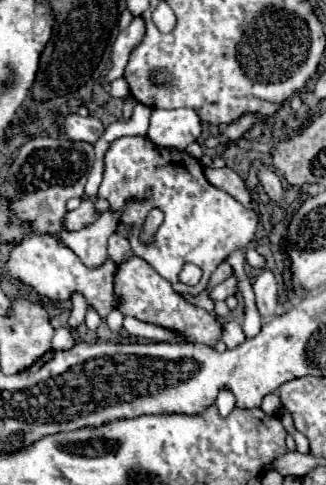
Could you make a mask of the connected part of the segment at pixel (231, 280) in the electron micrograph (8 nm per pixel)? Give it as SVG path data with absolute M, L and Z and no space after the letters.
M232 272L222 284L218 284L218 286L214 288L214 292L230 292L230 296L236 294L236 292L238 292L238 278L236 278L236 274Z

